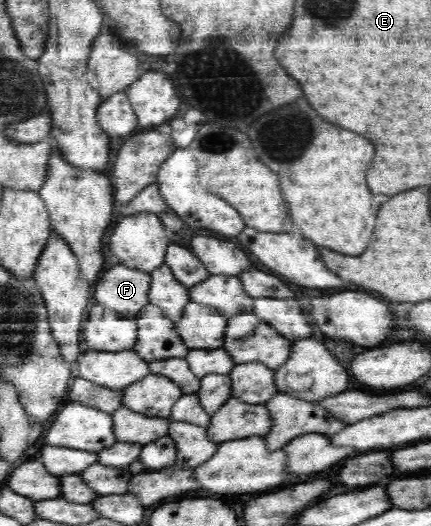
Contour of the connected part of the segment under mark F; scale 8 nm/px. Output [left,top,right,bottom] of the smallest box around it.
[92,263,152,317]

